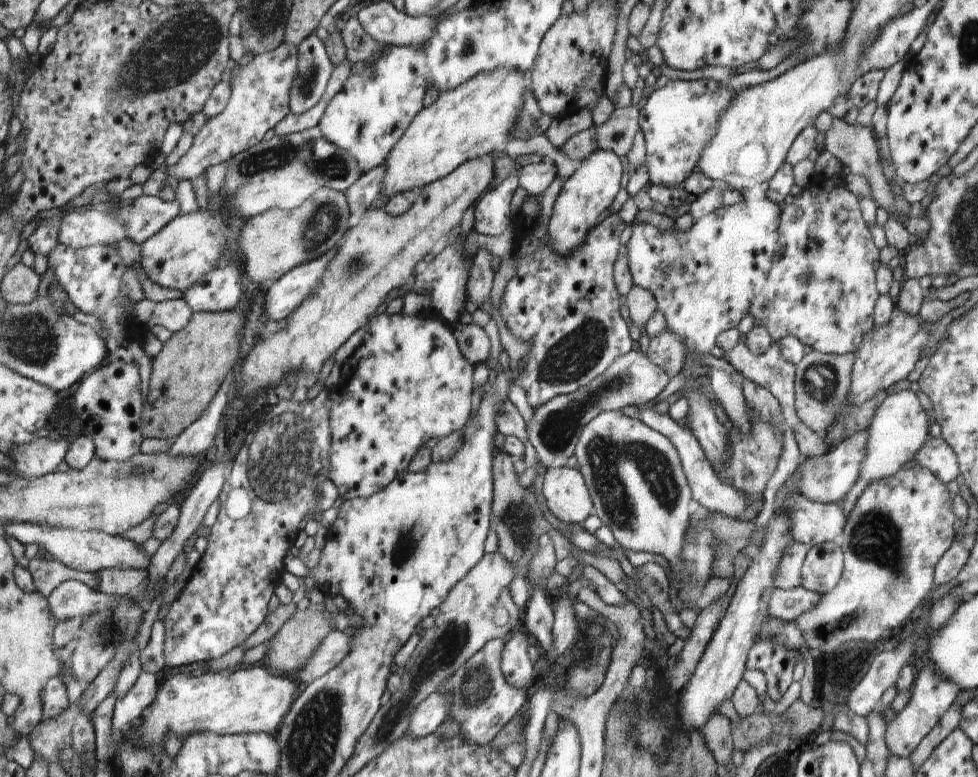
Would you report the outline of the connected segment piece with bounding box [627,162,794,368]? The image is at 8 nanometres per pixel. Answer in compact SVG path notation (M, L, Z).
M783 162L768 184L759 184L746 190L742 202L729 207L717 208L701 216L692 227L681 232L674 228L670 234L662 234L650 224L638 223L632 226L627 242L627 261L634 285L649 290L656 299L670 329L686 346L689 356L684 367L703 366L703 358L710 348L716 346L716 338L728 328L734 328L746 316L756 292L764 286L766 274L772 262L772 250L778 238L778 218L781 210L778 204L790 194L794 184L793 166Z

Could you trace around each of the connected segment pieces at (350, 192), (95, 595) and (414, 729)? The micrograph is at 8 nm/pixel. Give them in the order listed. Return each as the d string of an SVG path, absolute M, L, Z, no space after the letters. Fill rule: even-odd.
M380 165L375 169L369 170L343 192L346 195L347 202L350 203L350 220L347 221L348 226L356 226L362 214L369 209L374 198L378 197L379 186L384 171L385 165Z
M70 579L61 583L48 596L51 614L56 622L68 617L80 617L86 620L96 610L115 607L120 596L110 596L91 589L85 583Z
M436 691L411 714L410 728L406 734L413 739L419 739L430 733L435 733L436 728L448 719L448 714L447 695Z

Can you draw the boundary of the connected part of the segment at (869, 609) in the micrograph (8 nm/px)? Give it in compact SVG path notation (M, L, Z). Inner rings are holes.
M918 463L912 468L902 468L895 475L871 482L858 498L856 505L851 513L847 516L842 534L839 538L841 549L843 550L843 573L836 586L825 595L821 595L820 602L808 612L801 614L796 622L799 629L802 631L806 646L810 646L812 650L818 648L818 652L832 652L834 648L838 648L838 644L850 642L850 640L868 640L876 642L881 636L883 638L889 636L890 630L913 620L919 609L926 604L931 592L934 588L934 566L940 560L940 557L952 546L957 534L954 531L954 522L956 515L952 509L952 494L948 492L946 483L943 483L929 468L920 466Z

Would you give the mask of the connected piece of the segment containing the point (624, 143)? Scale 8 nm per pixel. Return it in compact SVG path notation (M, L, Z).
M630 105L615 108L606 122L593 124L595 142L598 149L606 149L624 156L631 149L634 135L639 129L639 108Z

